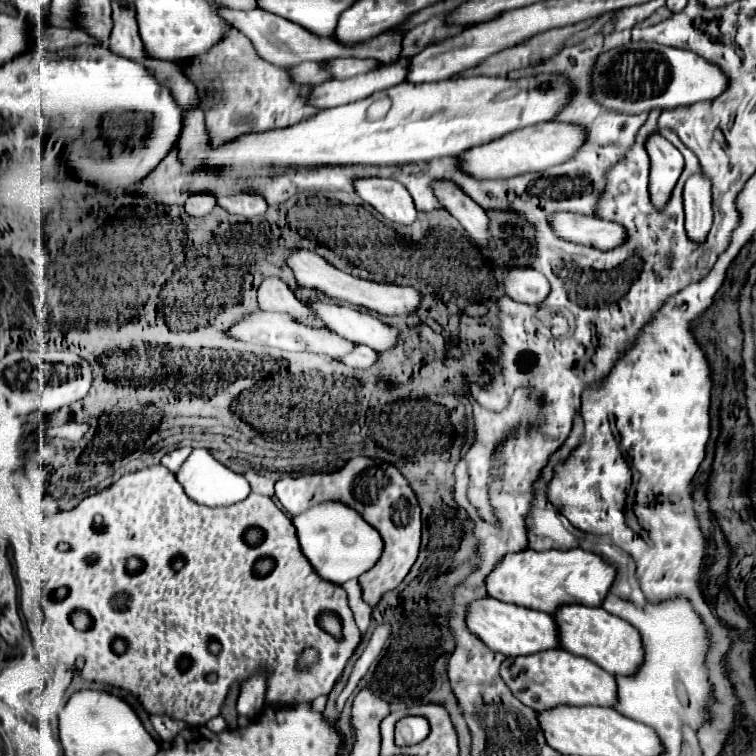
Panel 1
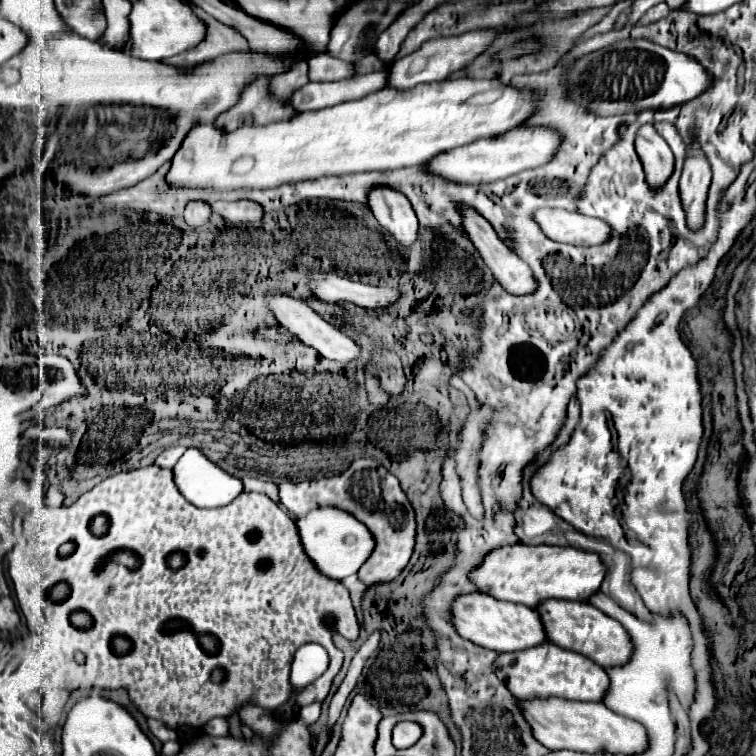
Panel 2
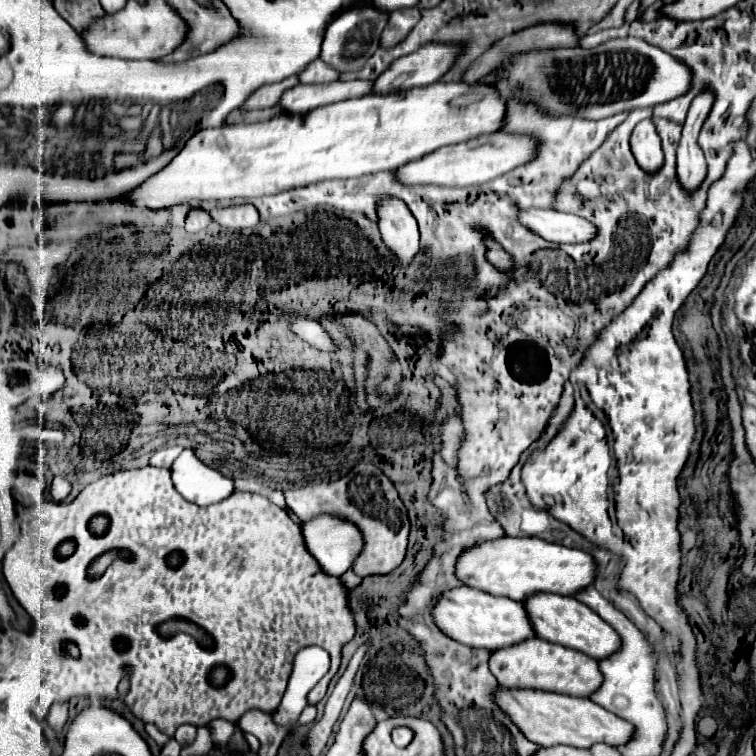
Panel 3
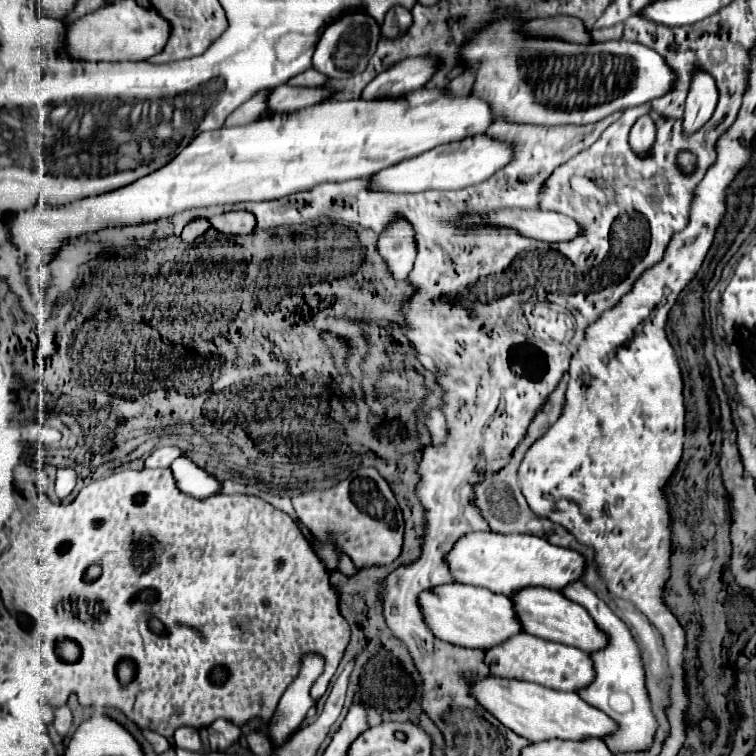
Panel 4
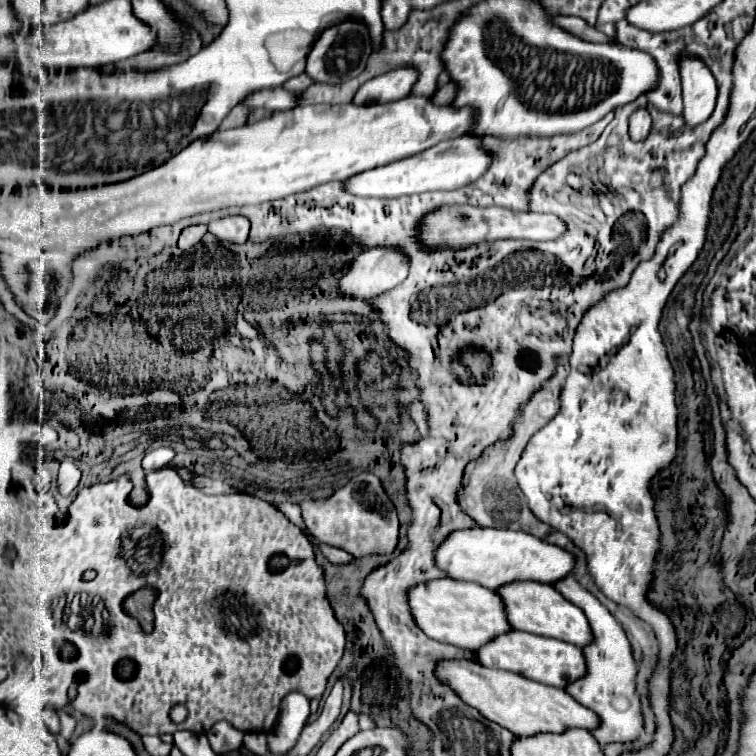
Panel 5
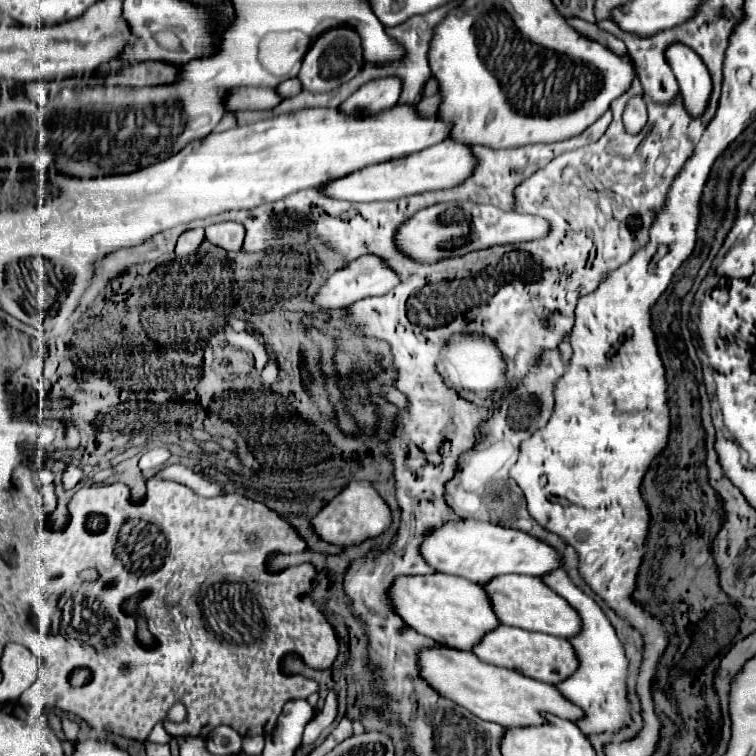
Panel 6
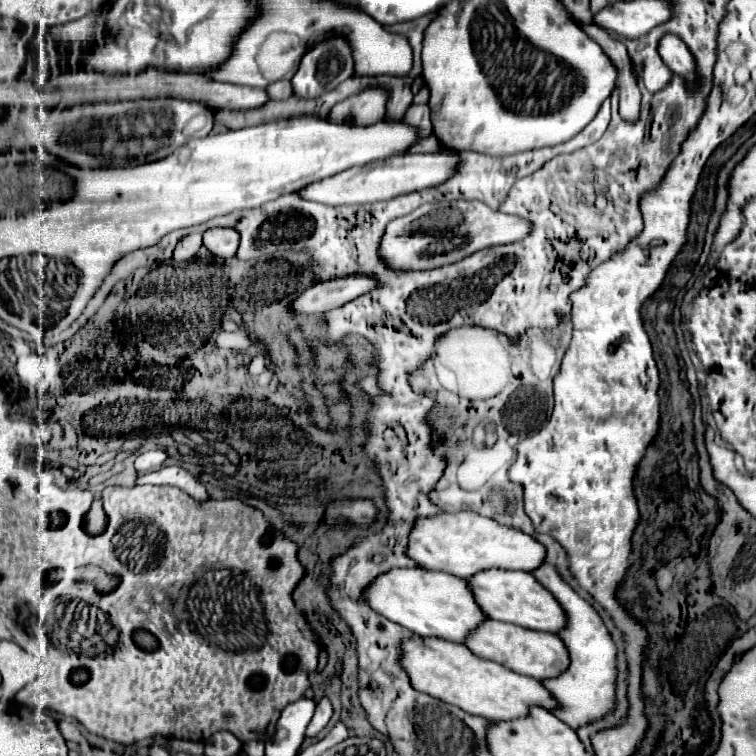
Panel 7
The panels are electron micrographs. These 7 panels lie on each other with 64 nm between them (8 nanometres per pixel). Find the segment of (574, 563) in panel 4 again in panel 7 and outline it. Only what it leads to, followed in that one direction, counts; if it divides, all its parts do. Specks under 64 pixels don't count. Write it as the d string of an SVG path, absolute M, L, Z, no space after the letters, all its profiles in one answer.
M446 512L416 522L414 530L410 532L408 556L412 556L426 570L440 570L452 576L468 578L488 568L534 572L544 564L546 548L532 536L516 528L496 524L494 520L478 516L474 512L458 512L458 514Z

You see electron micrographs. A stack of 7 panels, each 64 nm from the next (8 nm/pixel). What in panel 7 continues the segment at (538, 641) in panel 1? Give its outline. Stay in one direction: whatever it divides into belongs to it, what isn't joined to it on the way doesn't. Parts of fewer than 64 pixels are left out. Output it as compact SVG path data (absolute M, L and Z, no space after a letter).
M396 568L378 576L366 590L366 600L376 612L406 626L418 636L436 636L456 644L466 644L466 638L476 630L476 624L488 620L464 578L424 568Z

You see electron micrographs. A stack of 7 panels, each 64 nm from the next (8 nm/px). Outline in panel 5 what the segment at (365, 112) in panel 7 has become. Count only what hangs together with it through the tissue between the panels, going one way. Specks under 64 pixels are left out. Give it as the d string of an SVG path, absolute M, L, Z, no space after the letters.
M400 66L394 72L380 74L368 80L354 96L356 104L372 104L372 102L392 102L408 96L412 92L412 84L416 84L416 68Z

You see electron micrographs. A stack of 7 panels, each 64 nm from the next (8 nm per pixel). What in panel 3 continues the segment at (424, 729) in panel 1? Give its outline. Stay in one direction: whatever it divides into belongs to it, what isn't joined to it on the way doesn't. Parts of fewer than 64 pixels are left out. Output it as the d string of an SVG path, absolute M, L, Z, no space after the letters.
M406 726L394 728L392 734L394 734L394 742L396 742L398 746L406 746L406 744L410 744L412 738L414 738L414 732L412 732L410 728L406 728Z

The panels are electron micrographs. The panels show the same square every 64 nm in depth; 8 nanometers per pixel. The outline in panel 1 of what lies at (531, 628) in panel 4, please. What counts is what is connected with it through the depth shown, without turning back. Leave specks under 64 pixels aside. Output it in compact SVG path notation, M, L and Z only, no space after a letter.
M578 604L564 606L554 614L560 630L560 646L576 656L584 656L610 672L612 676L634 676L640 664L644 664L644 644L640 632L626 620L602 610L584 608Z

